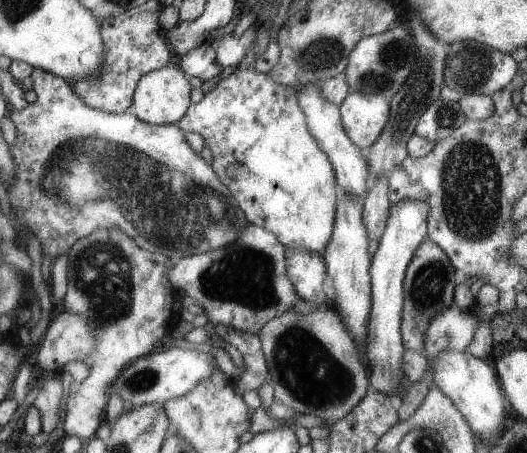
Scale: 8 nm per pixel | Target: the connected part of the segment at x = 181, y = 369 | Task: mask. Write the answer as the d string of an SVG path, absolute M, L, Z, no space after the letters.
M167 349L133 359L120 375L117 375L113 385L115 391L121 395L121 399L131 405L139 406L151 401L165 403L189 393L201 379L211 377L217 368L217 361L210 353L195 351L195 349L193 351Z

